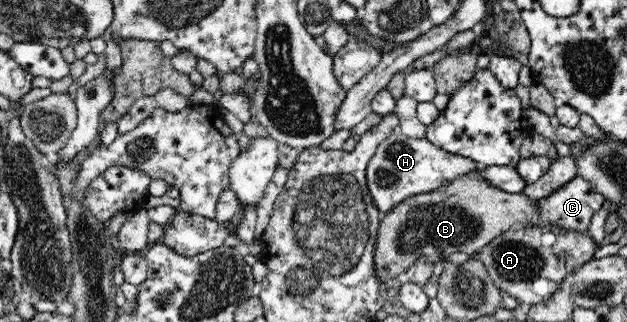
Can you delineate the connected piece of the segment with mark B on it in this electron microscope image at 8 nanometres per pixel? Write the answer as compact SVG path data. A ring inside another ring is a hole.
M458 177L451 180L447 187L442 186L434 191L405 199L403 203L381 218L375 251L373 251L373 276L381 282L401 278L407 271L407 267L411 267L419 255L426 255L428 261L431 262L441 261L443 255L450 256L455 251L464 251L470 257L474 257L487 243L506 233L511 225L515 223L535 224L537 219L538 212L534 201L525 197L523 193L506 193L476 177Z

